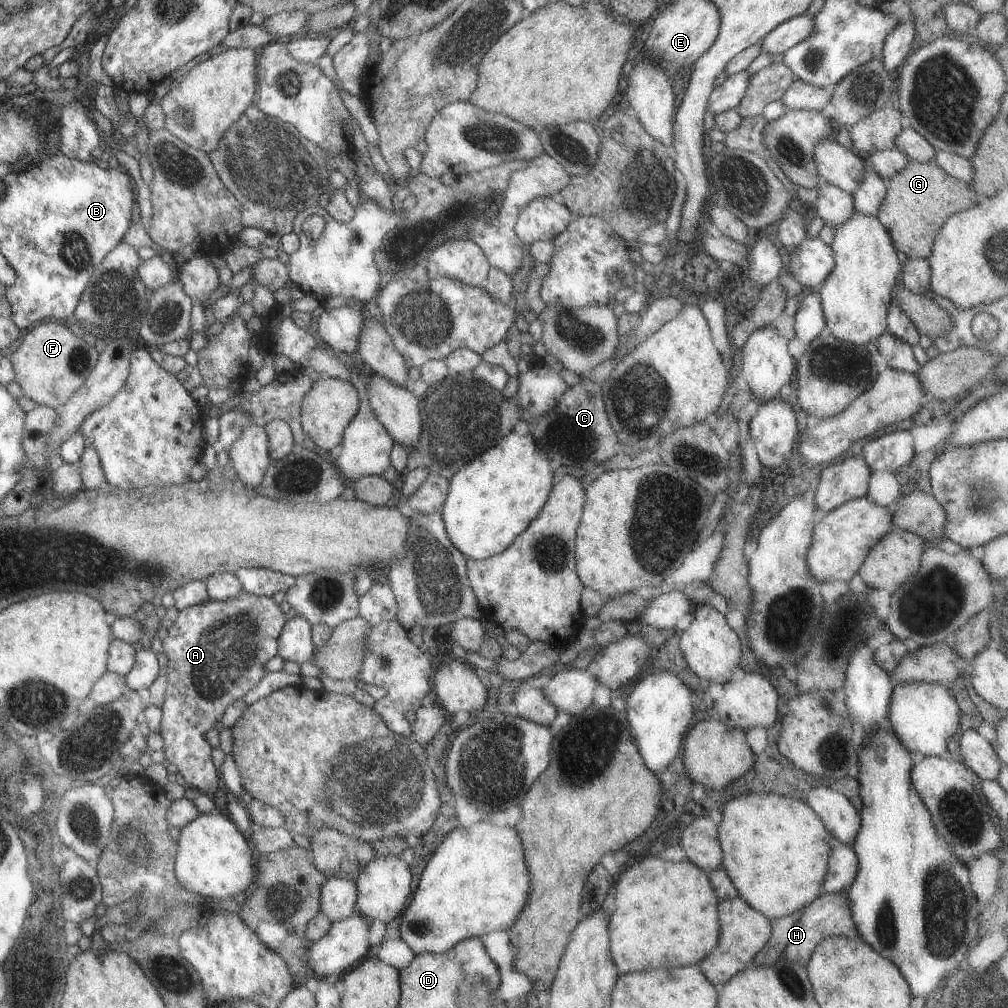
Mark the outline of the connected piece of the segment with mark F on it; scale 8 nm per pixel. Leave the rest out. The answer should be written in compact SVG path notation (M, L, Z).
M45 320L27 329L24 336L9 350L7 357L14 370L14 382L19 384L22 396L56 409L63 404L83 384L93 368L97 351L79 336L74 336L66 328L66 323Z

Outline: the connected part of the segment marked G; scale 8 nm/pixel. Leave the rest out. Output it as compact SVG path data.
M933 160L924 163L909 161L885 183L884 199L875 217L887 231L894 249L902 258L926 259L945 219L971 208L983 198L968 183L945 174Z

